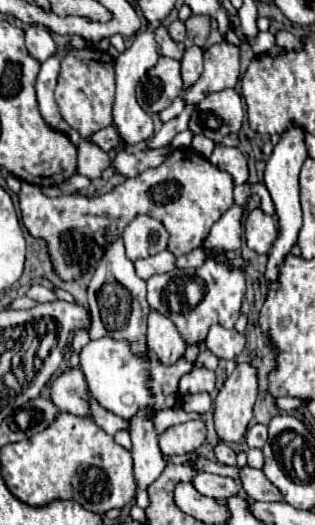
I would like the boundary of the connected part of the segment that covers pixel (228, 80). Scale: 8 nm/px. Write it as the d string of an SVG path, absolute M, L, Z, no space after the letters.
M221 41L205 49L203 55L205 71L201 73L195 87L191 87L191 91L185 91L183 101L199 103L209 93L235 87L235 83L239 81L239 57L241 57L241 49L229 41Z

